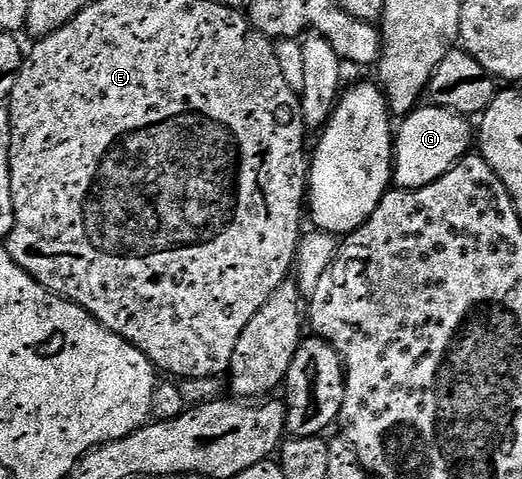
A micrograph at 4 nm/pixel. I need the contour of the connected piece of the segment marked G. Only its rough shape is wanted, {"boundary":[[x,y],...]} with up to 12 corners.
{"boundary":[[418,105],[400,120],[393,183],[414,191],[470,154],[475,127]]}

